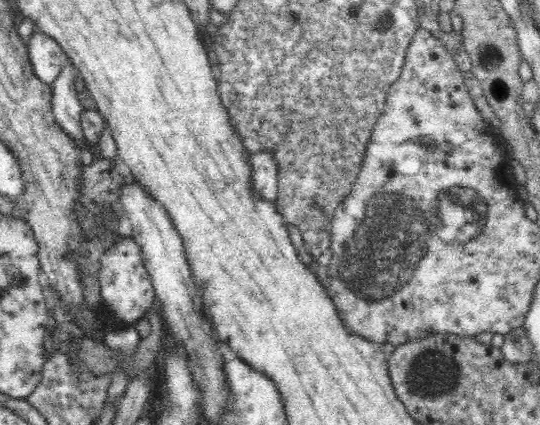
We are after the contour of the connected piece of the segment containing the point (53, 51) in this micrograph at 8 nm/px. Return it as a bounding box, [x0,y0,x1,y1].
[27,30,62,84]

